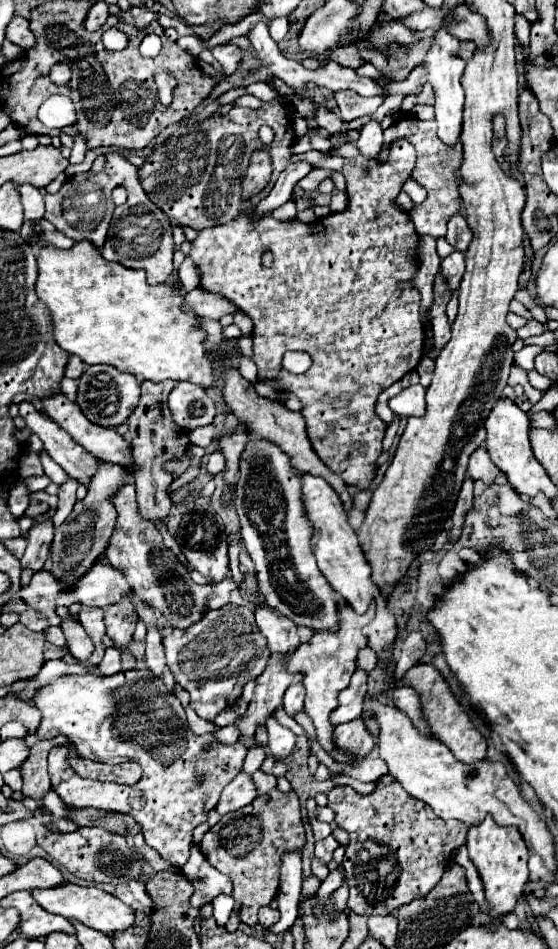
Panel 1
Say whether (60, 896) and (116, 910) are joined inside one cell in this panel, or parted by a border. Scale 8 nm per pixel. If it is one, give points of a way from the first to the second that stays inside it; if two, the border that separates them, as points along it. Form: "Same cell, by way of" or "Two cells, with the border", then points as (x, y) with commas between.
Same cell, by way of (88, 903)

